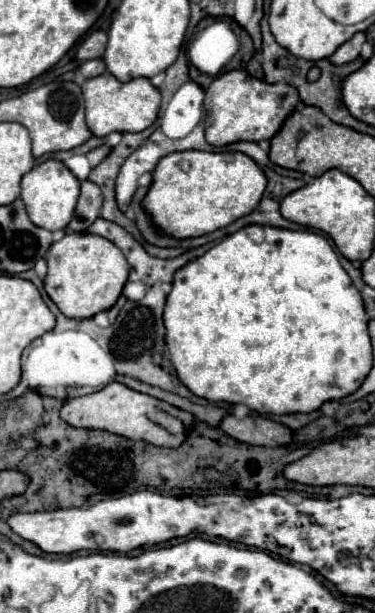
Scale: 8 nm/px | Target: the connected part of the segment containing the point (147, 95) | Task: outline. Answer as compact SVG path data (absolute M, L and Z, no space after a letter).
M106 72L96 78L88 78L82 84L82 94L86 100L86 124L94 136L108 136L112 132L142 132L156 120L160 108L160 92L148 78L118 82Z

